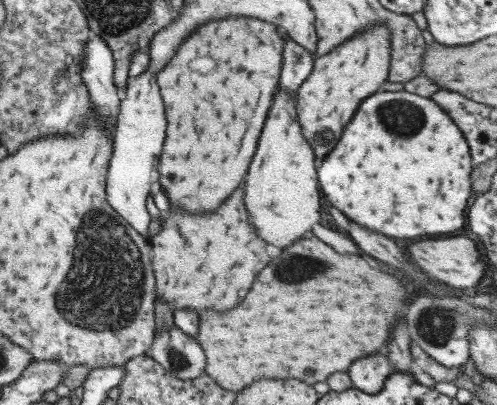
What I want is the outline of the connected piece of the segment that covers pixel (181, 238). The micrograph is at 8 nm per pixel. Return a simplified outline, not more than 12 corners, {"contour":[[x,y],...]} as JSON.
{"contour":[[243,189],[150,238],[156,299],[231,309],[269,263]]}

